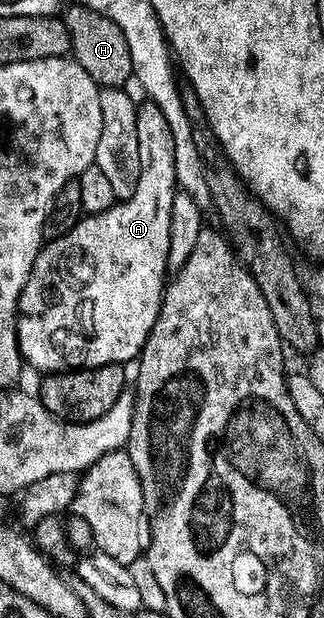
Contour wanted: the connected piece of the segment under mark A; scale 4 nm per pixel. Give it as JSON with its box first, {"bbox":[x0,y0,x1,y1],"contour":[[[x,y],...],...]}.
{"bbox":[16,99,178,374],"contour":[[[144,99],[136,106],[136,122],[138,123],[138,159],[140,160],[140,178],[138,187],[134,187],[134,195],[123,198],[111,209],[101,213],[93,213],[81,217],[80,222],[69,233],[61,237],[53,237],[41,248],[36,256],[34,267],[26,279],[26,287],[20,296],[20,304],[16,315],[16,339],[20,346],[20,356],[36,369],[41,369],[41,374],[62,373],[74,369],[93,369],[103,365],[123,366],[124,361],[135,362],[144,349],[146,339],[152,333],[154,323],[160,314],[160,304],[164,302],[166,276],[169,272],[168,252],[170,251],[170,207],[174,203],[178,186],[174,175],[174,138],[166,118],[162,115],[158,103]]]}

